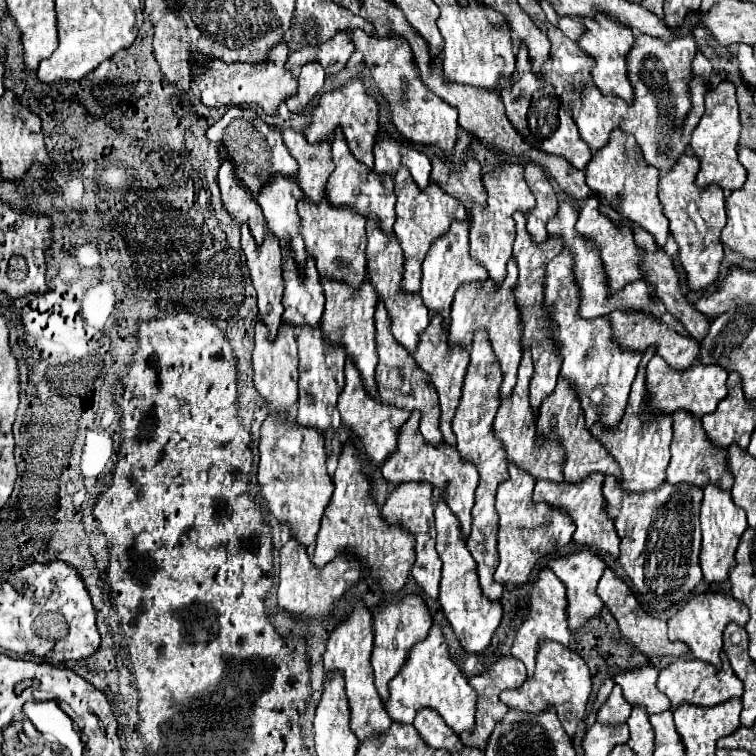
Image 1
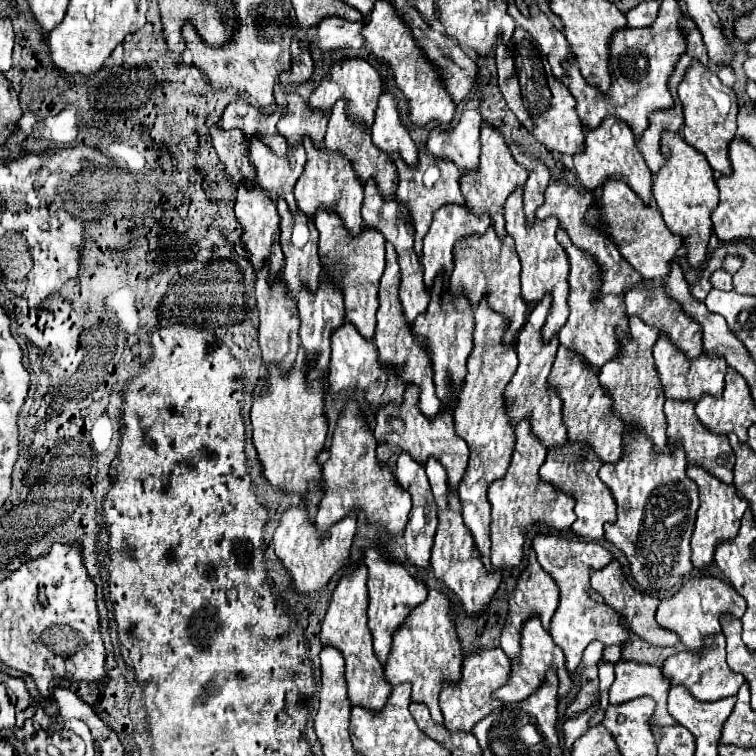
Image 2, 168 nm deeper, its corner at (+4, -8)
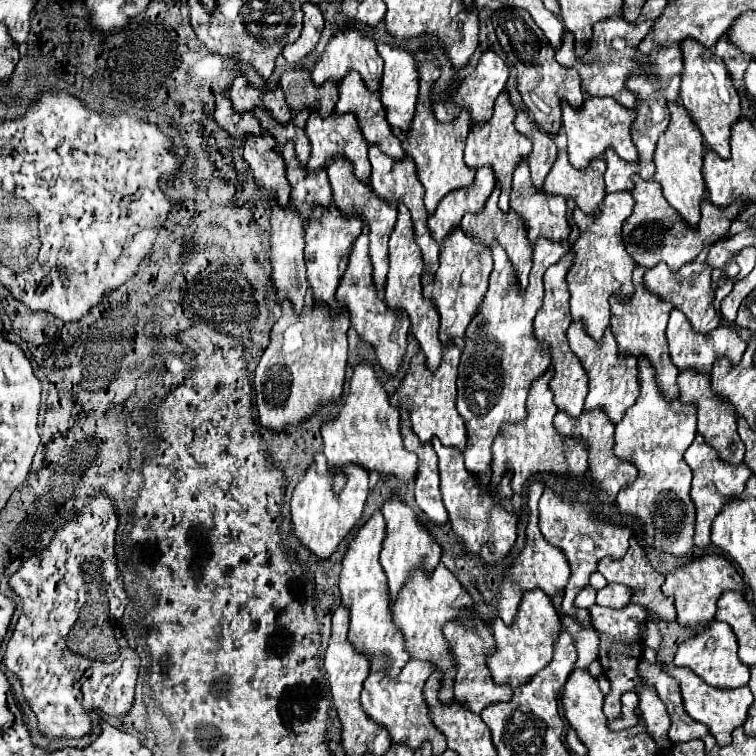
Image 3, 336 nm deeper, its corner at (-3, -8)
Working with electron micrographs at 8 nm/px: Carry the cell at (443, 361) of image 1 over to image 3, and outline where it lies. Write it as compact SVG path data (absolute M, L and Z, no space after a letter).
M453 229L449 235L449 241L445 241L445 249L439 257L439 269L435 277L425 277L423 281L423 295L427 301L435 305L441 317L441 329L439 339L443 345L449 343L463 343L465 331L471 323L471 319L479 313L481 303L487 293L487 279L493 271L491 261L491 249L483 247L481 243L473 241L471 237L465 237L465 233L459 229Z

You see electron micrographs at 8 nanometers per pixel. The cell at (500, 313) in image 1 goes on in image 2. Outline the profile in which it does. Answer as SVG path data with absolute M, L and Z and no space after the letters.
M490 227L484 235L458 241L458 247L454 247L454 271L450 275L450 287L456 295L466 295L472 305L476 305L482 297L488 297L490 307L510 319L510 327L504 335L506 343L510 343L512 335L522 329L526 321L526 303L520 295L520 259L510 235L500 239Z

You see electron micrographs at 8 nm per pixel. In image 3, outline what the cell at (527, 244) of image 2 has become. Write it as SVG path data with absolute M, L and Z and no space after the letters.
M521 161L521 165L513 173L511 209L523 219L531 245L535 245L535 241L539 237L545 237L545 239L551 239L551 241L565 241L569 237L569 233L571 233L571 227L569 227L569 221L567 221L567 203L565 203L565 199L545 197L543 191L537 191L533 187L533 183L531 183L527 161Z

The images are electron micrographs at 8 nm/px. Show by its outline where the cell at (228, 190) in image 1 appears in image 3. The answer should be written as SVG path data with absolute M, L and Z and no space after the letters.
M219 93L215 97L215 103L217 103L217 109L213 113L213 119L233 139L245 141L249 135L253 137L261 135L261 127L257 125L257 119L253 117L253 113L233 113L233 105L229 105L227 93Z

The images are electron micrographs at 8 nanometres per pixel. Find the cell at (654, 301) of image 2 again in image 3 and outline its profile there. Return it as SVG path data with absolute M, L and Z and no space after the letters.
M693 261L689 265L683 265L679 271L669 271L669 267L665 263L659 263L657 267L653 267L653 269L649 269L645 273L643 283L661 301L671 301L675 305L675 309L683 311L695 331L707 335L707 333L711 333L719 325L719 315L715 313L715 309L711 305L711 301L713 301L711 267L707 267L705 263Z

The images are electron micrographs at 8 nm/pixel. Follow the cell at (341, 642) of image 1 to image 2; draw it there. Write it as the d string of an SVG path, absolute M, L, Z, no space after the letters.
M360 559L358 567L350 575L344 575L338 581L338 585L332 593L328 613L322 623L320 639L324 645L332 645L332 647L340 649L346 659L346 681L348 681L350 703L378 711L378 709L382 709L382 705L386 705L386 699L388 699L392 687L384 677L384 665L374 657L372 637L370 637L370 629L368 629L368 621L366 621L366 605L368 605L366 579L368 579L368 569L364 565L364 559Z

